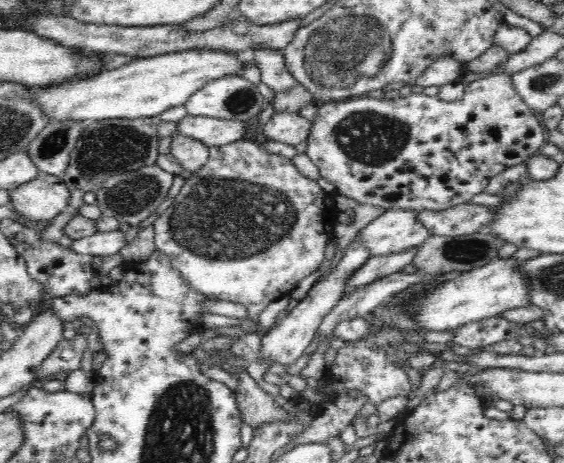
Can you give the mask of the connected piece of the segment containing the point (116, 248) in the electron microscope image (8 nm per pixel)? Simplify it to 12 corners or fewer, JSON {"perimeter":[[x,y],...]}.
{"perimeter":[[120,230],[73,240],[70,250],[106,258],[125,247]]}

